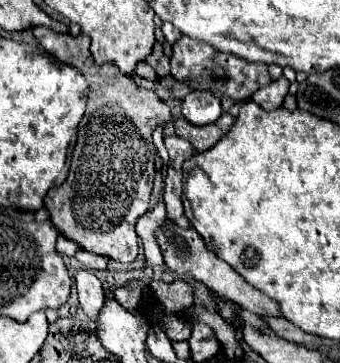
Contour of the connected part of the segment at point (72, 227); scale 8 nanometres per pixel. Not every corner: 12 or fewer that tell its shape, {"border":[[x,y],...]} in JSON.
{"border":[[33,28],[89,84],[59,234],[129,264],[171,120],[153,90],[95,64],[89,38]]}

